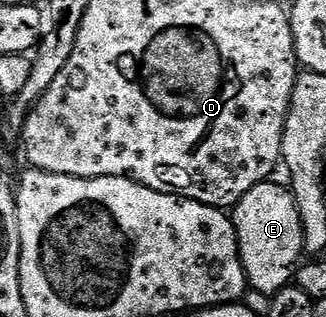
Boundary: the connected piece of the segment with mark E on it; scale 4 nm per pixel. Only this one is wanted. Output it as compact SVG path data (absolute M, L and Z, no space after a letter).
M270 179L251 187L251 191L247 191L247 195L243 195L243 199L239 199L239 203L231 209L248 284L266 295L278 293L294 280L305 248L299 207L295 207L292 192L284 184L276 185L275 182Z

